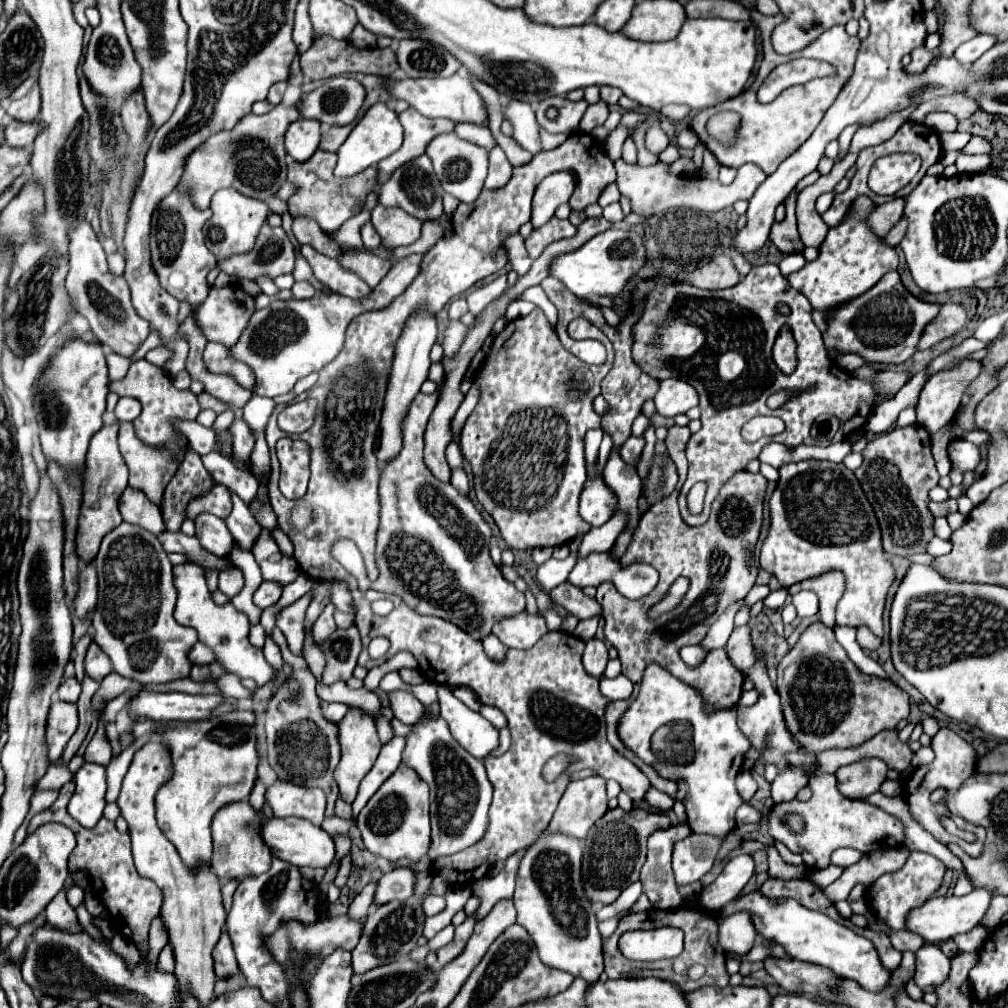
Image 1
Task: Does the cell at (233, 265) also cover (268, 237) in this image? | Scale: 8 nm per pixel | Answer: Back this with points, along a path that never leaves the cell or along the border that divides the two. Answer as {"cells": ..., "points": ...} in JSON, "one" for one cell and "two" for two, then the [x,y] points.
{"cells":"one","points":[[239,263]]}

